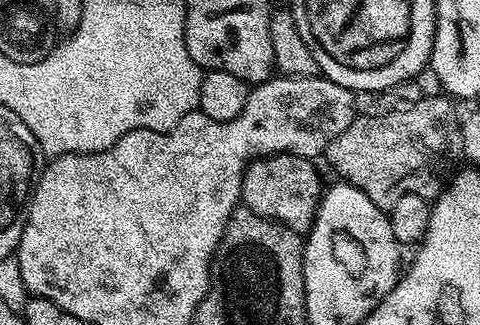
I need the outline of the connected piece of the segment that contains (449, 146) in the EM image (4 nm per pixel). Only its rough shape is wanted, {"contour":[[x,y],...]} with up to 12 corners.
{"contour":[[453,102],[353,116],[329,167],[385,211],[439,197],[464,149]]}

